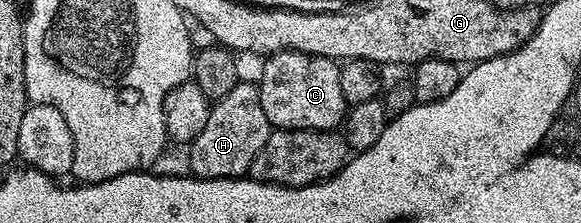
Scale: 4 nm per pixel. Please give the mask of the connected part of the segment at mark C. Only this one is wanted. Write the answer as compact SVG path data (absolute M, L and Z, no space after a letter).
M281 50L264 59L259 100L270 127L279 130L337 130L345 121L347 103L339 85L341 67L334 59Z

